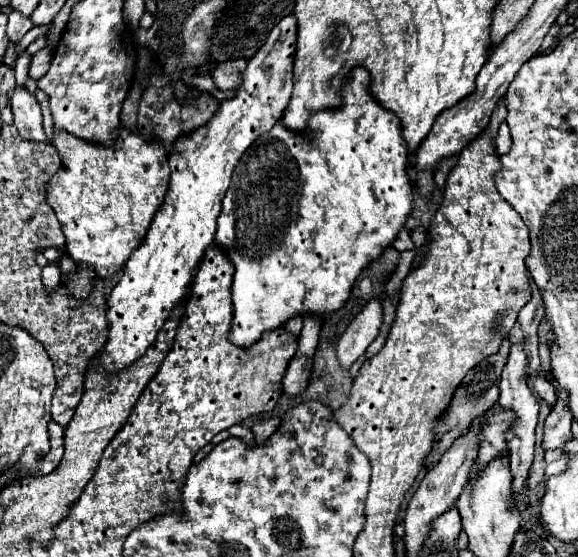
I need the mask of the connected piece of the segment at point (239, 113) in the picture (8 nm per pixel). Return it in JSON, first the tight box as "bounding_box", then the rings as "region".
{"bounding_box":[98,18,298,372],"region":[[[284,18],[278,28],[280,34],[270,52],[262,50],[248,62],[238,96],[224,100],[206,126],[174,142],[168,156],[172,178],[164,204],[158,208],[142,246],[136,248],[126,262],[124,276],[106,302],[110,330],[106,344],[98,354],[106,372],[118,372],[136,362],[156,340],[158,330],[168,320],[174,306],[184,298],[204,250],[214,240],[216,218],[220,216],[220,204],[230,186],[234,166],[260,134],[280,122],[292,94],[292,62],[298,32],[296,18]]]}

